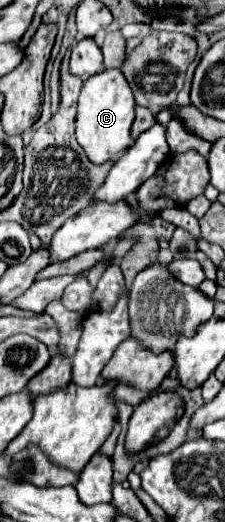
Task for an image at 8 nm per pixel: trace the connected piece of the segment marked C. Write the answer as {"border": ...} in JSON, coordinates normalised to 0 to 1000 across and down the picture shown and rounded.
{"border":[[[458,132],[449,140],[404,144],[369,155],[369,170],[351,182],[351,213],[342,213],[342,270],[378,285],[387,301],[413,312],[520,308],[520,301],[564,285],[582,266],[582,239],[600,228],[600,186],[538,132]]]}

